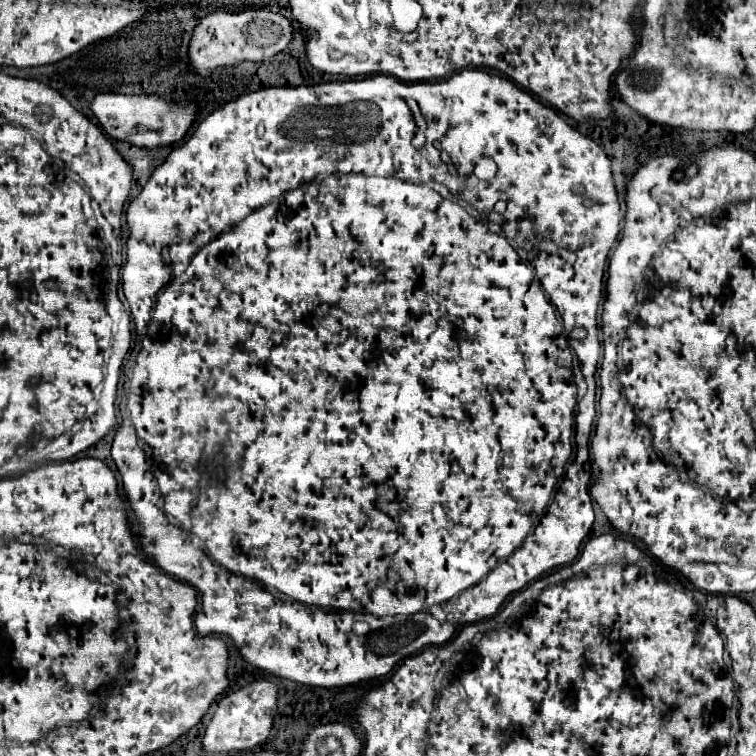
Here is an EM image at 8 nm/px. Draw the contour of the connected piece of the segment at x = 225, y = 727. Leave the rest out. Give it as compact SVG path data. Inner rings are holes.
M254 681L226 695L218 703L214 717L206 727L202 749L208 753L222 753L222 751L250 751L252 747L260 745L272 729L272 717L276 713L276 695L278 689L270 681Z

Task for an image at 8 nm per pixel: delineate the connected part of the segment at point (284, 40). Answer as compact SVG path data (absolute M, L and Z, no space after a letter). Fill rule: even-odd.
M254 9L242 13L210 13L198 21L190 37L190 67L202 79L208 79L216 67L228 67L242 61L264 61L280 53L292 39L292 25L280 13Z

